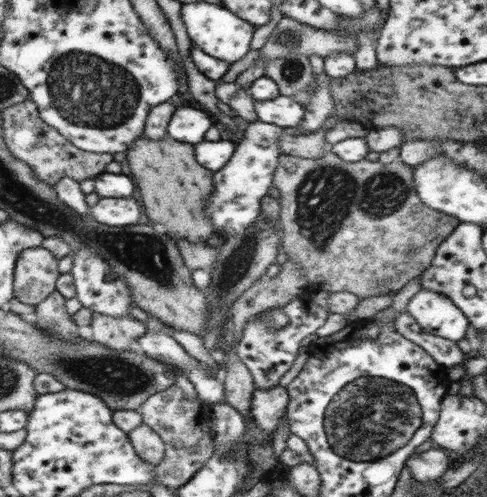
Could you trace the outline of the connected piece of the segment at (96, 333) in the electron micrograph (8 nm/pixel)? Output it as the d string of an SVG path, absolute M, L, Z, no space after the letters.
M100 312L92 314L90 328L96 343L124 352L132 351L132 344L147 332L146 324L132 315L114 318Z

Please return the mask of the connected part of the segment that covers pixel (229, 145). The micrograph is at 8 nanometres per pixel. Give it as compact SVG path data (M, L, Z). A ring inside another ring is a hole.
M225 136L216 142L202 141L194 146L196 161L213 174L221 170L233 156L236 142Z

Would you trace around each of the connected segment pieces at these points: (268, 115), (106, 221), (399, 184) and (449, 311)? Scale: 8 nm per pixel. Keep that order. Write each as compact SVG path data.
M282 94L270 100L254 99L254 109L260 122L276 124L282 128L297 127L305 115L303 105L295 98Z
M100 197L98 203L92 206L90 213L93 220L108 227L137 225L142 216L136 199Z
M330 149L324 157L318 159L306 159L303 157L280 156L276 173L273 175L273 186L280 191L280 221L281 230L284 233L282 250L286 252L287 258L290 258L294 264L298 264L304 274L306 274L307 282L310 285L318 284L327 287L332 293L348 292L358 296L361 300L379 295L395 295L409 281L420 276L428 267L436 256L436 248L444 242L444 239L452 233L458 226L458 218L454 218L429 208L417 196L415 185L413 182L413 171L411 167L397 160L389 164L381 164L380 162L370 162L368 160L345 162Z
M422 288L407 304L406 310L416 319L422 331L456 343L468 332L468 318L452 300Z

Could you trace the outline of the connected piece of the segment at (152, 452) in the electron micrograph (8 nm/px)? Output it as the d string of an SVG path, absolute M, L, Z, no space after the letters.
M146 424L139 425L138 428L133 429L128 436L130 437L130 442L136 454L138 454L144 462L150 462L152 466L157 466L163 459L165 453L164 441L158 433L152 430L151 426Z

